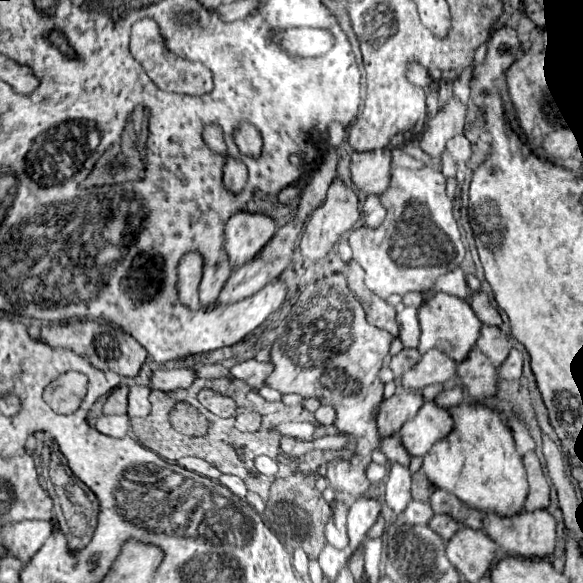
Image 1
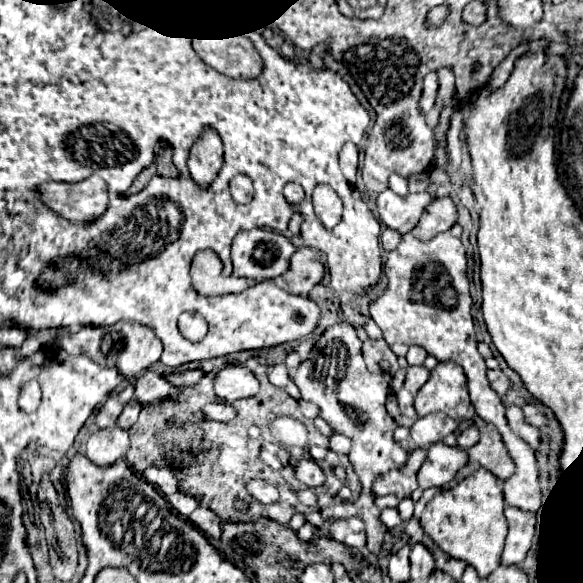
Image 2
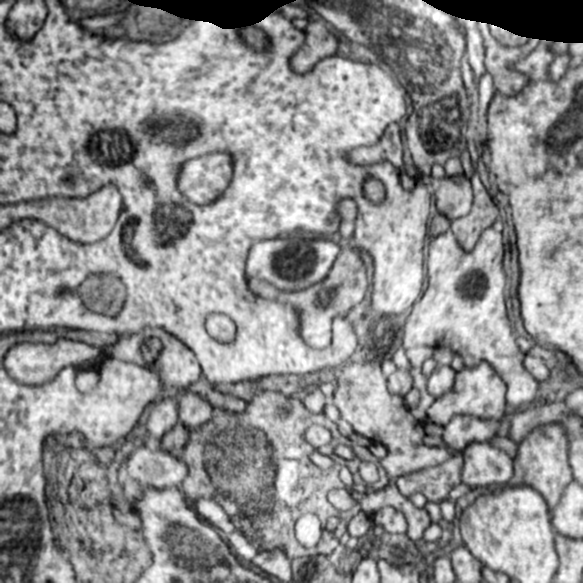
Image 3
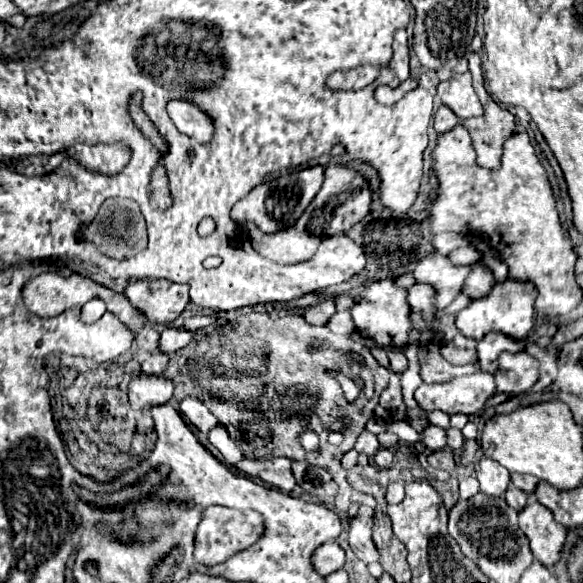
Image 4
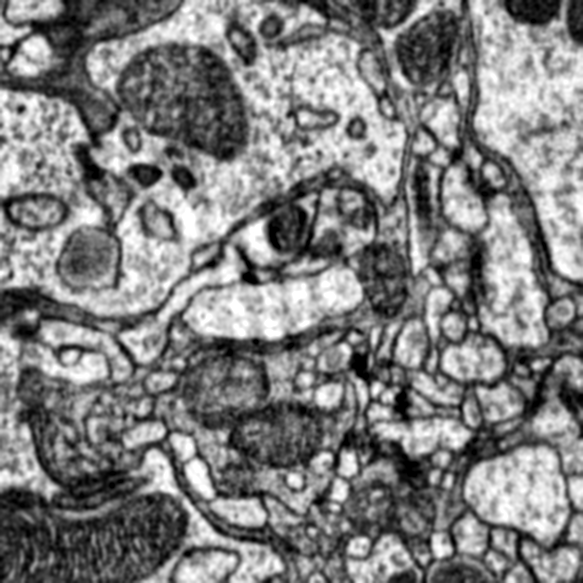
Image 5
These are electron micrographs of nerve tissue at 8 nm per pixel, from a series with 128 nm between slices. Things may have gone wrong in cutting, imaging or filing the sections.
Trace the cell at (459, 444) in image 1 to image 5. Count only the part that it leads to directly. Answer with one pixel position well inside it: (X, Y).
(525, 490)

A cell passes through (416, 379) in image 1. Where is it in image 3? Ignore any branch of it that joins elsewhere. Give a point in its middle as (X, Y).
(463, 430)

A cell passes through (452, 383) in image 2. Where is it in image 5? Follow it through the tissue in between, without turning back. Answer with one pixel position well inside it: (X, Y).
(477, 360)

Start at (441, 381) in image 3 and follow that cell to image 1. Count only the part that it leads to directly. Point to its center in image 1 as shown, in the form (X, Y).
(408, 319)

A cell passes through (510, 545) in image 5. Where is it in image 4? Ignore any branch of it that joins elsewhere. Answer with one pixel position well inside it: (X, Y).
(525, 484)

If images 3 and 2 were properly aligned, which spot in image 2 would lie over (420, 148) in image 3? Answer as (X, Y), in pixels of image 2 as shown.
(375, 158)

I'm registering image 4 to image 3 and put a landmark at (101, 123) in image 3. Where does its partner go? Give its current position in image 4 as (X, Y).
(116, 59)

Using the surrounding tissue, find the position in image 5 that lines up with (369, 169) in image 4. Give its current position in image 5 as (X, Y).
(358, 199)

